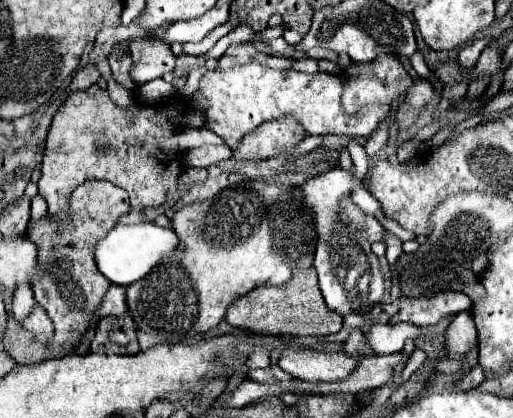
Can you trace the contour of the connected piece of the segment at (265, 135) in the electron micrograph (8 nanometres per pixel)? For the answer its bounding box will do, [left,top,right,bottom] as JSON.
[233,116,305,160]

